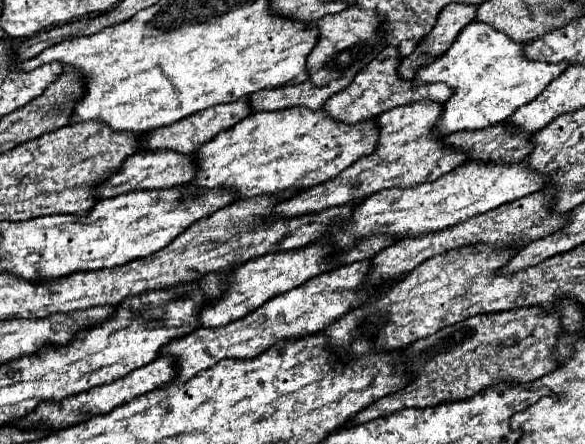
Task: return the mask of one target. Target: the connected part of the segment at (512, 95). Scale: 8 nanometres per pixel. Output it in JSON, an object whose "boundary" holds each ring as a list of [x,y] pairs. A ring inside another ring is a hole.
{"boundary":[[[473,21],[463,27],[455,43],[439,55],[439,59],[431,59],[431,63],[419,67],[413,77],[413,85],[445,83],[453,89],[451,99],[443,103],[439,121],[431,131],[435,137],[445,137],[457,131],[479,131],[503,123],[521,105],[531,103],[565,69],[567,63],[551,65],[527,61],[523,57],[523,45],[511,41],[505,33],[495,31],[487,23]]]}

